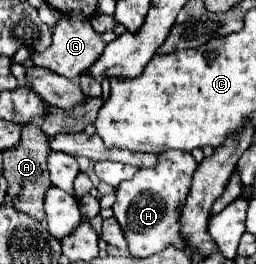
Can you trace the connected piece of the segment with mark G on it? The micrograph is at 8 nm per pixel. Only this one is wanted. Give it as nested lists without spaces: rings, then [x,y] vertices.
[[[61,17],[59,23],[53,29],[53,43],[43,51],[43,53],[33,53],[31,61],[37,67],[45,67],[57,75],[63,75],[67,79],[75,79],[81,73],[87,71],[87,67],[91,67],[99,55],[103,53],[103,49],[115,39],[117,35],[113,31],[107,33],[95,33],[89,19],[75,19],[75,17]]]

